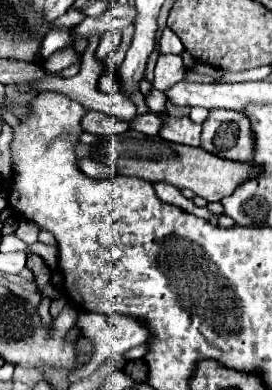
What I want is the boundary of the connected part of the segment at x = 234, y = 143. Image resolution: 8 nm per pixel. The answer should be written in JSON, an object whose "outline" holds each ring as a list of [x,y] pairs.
{"outline":[[[211,110],[207,120],[203,122],[201,148],[229,160],[239,160],[239,162],[253,160],[255,158],[255,132],[251,130],[251,120],[243,112],[237,112],[237,110]]]}

